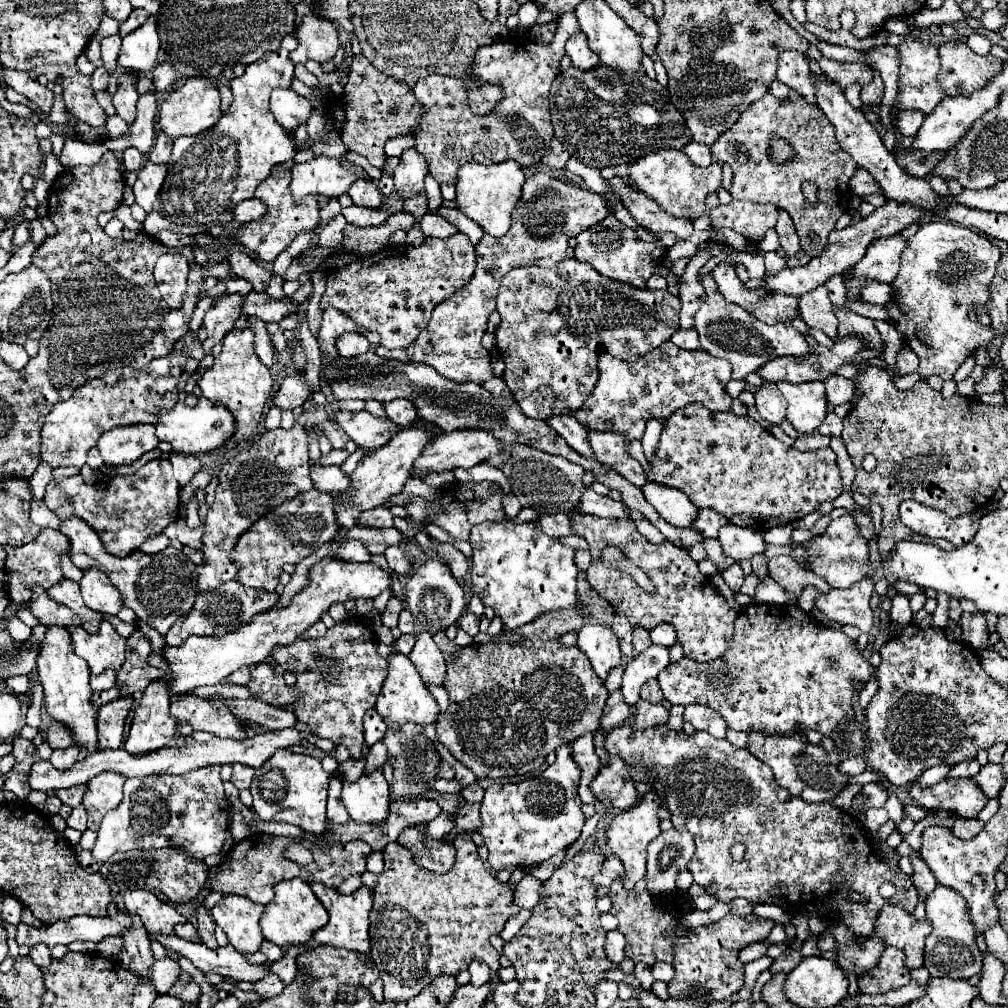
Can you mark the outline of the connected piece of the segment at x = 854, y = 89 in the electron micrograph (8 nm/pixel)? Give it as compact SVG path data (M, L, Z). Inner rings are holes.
M852 84L844 90L844 96L846 100L856 106L856 108L862 108L862 100L860 99L861 86L860 84Z

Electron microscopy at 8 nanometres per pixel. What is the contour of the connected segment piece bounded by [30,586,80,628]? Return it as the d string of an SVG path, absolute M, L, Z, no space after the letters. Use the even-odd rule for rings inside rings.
M34 586L34 598L30 600L30 610L34 618L44 626L62 626L62 628L80 626L78 616L74 616L70 608L54 602L42 586Z

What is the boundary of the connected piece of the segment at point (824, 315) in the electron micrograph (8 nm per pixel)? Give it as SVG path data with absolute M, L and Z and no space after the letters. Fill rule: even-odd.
M818 286L814 292L800 296L800 316L810 328L818 328L830 338L836 338L838 318L834 314L834 304L830 302L826 286Z

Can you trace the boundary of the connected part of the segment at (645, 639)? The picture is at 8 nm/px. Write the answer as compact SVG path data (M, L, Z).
M634 628L634 656L638 656L642 650L650 646L650 632L644 628Z

